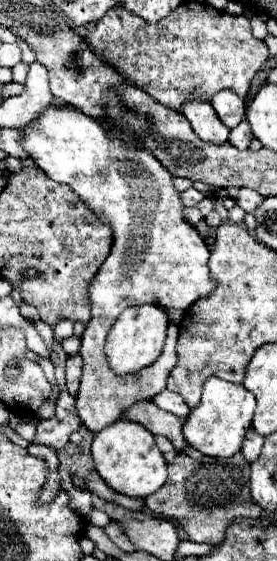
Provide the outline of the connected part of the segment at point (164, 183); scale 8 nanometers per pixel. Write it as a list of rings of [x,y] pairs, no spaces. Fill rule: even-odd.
[[[52,106],[40,112],[40,118],[20,128],[22,138],[20,144],[28,152],[28,156],[36,162],[38,168],[42,168],[52,180],[60,184],[68,184],[72,190],[80,194],[80,198],[98,214],[102,220],[110,222],[114,232],[114,244],[112,252],[106,258],[106,262],[100,266],[96,278],[90,282],[90,300],[92,300],[92,318],[86,324],[86,330],[82,334],[82,358],[84,358],[84,372],[80,390],[76,396],[76,408],[82,424],[92,432],[100,432],[106,426],[118,422],[124,418],[130,404],[140,400],[152,400],[156,394],[160,394],[166,388],[166,380],[170,376],[170,370],[176,366],[176,344],[179,336],[177,325],[170,324],[164,352],[160,358],[148,366],[142,368],[138,374],[124,374],[118,376],[110,370],[104,354],[104,344],[110,326],[118,318],[122,310],[128,306],[138,304],[160,304],[164,308],[178,308],[188,310],[198,298],[204,298],[214,292],[216,280],[212,278],[208,270],[208,258],[210,250],[202,236],[196,232],[192,224],[184,220],[184,204],[180,200],[180,194],[174,190],[172,174],[142,146],[138,144],[126,144],[118,136],[112,136],[106,128],[102,128],[94,118],[82,114],[80,110],[74,110],[70,106]]]

